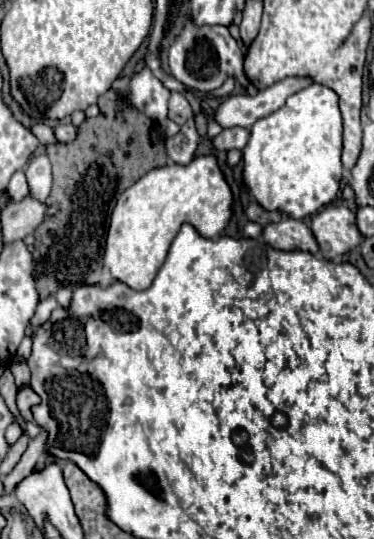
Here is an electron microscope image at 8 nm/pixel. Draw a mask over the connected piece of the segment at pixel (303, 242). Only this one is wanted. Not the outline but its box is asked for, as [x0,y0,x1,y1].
[263,218,319,254]

